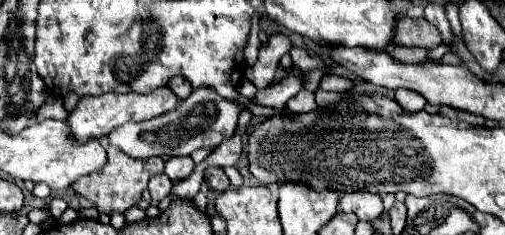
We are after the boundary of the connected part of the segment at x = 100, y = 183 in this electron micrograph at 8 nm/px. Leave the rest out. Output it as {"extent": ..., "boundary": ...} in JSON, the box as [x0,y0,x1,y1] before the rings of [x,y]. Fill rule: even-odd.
{"extent":[72,144,152,214],"boundary":[[[108,144],[106,146],[108,152],[108,162],[102,170],[96,170],[90,176],[82,176],[78,178],[72,188],[76,194],[80,194],[82,198],[94,202],[94,206],[98,208],[98,212],[106,212],[106,214],[114,214],[114,212],[126,212],[132,206],[138,206],[142,192],[148,188],[148,180],[152,176],[150,170],[150,162],[148,160],[136,160],[126,156],[120,148]]]}

